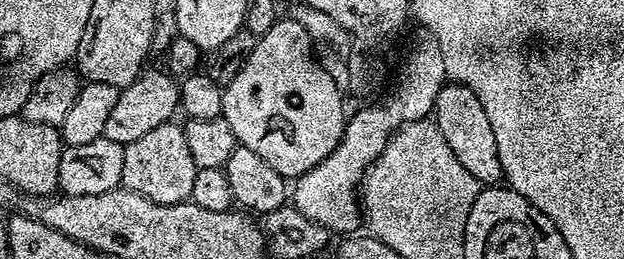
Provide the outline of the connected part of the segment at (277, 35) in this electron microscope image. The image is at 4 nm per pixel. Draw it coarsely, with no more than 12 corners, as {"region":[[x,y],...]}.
{"region":[[304,25],[257,36],[223,90],[241,146],[294,181],[346,132]]}

